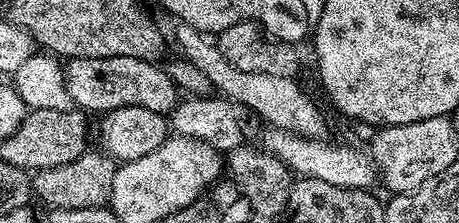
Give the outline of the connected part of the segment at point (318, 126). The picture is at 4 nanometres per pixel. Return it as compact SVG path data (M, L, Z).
M174 22L171 43L177 46L176 54L195 65L199 72L211 81L214 92L226 99L254 111L261 119L270 123L270 128L288 131L290 135L302 135L308 139L320 139L326 133L325 119L321 111L297 88L297 79L288 75L268 75L267 73L247 73L243 69L235 69L227 57L221 55L216 42L208 34L196 31L189 23Z

